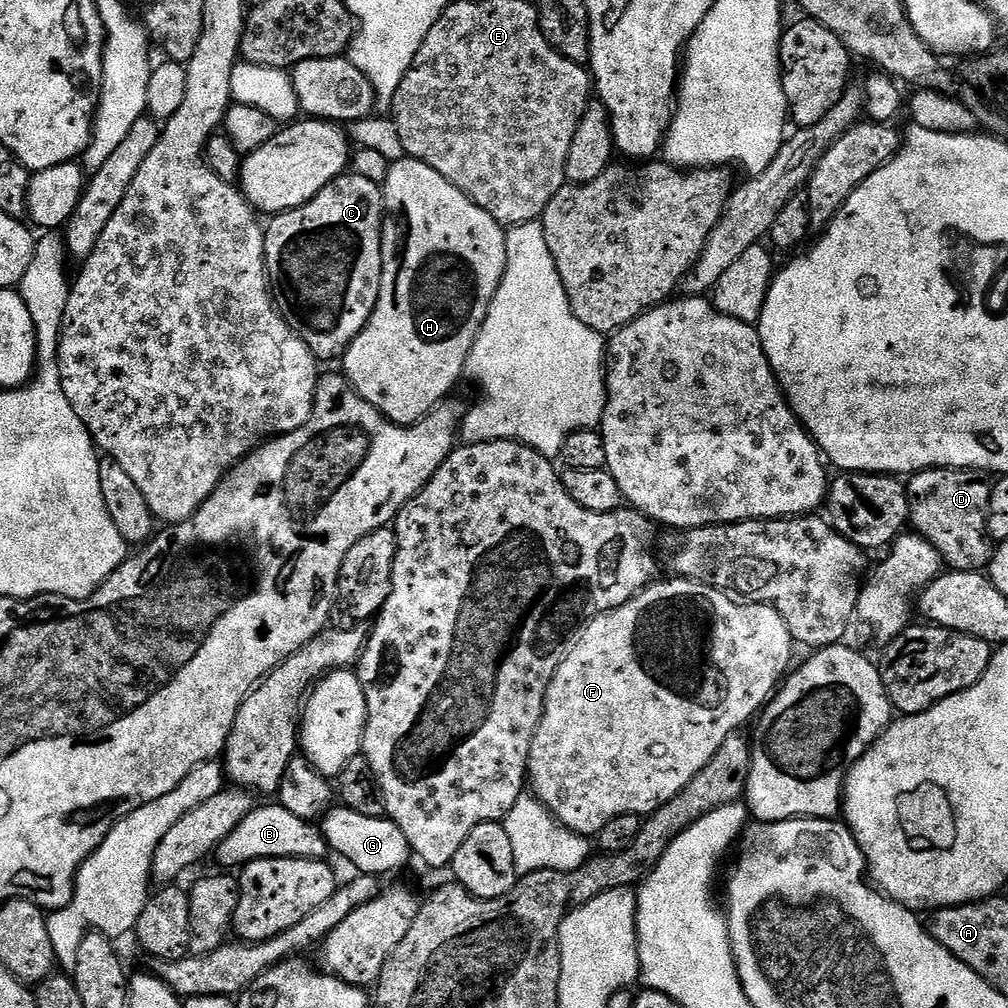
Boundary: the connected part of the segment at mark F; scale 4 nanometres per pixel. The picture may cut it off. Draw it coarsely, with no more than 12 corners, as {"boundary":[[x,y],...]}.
{"boundary":[[693,580],[588,621],[528,780],[595,837],[763,709],[778,610]]}

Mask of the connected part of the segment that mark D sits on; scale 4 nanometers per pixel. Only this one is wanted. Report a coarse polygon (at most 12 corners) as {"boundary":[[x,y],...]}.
{"boundary":[[925,468],[907,481],[915,535],[953,572],[992,562],[989,477]]}

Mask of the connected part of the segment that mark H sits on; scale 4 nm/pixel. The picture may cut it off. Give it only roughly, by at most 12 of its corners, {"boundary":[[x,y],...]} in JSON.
{"boundary":[[391,161],[404,253],[344,351],[391,424],[447,401],[506,270],[506,228]]}

